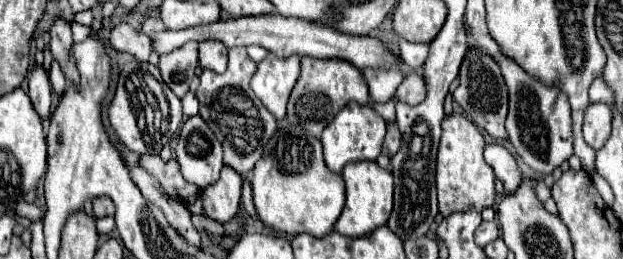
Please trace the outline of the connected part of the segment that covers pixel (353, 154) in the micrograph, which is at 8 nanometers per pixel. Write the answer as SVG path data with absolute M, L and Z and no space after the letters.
M349 101L349 105L345 105L345 109L341 109L341 113L337 113L337 117L333 117L333 121L323 129L323 135L321 135L323 155L325 155L325 163L331 171L341 173L345 163L365 161L365 159L375 161L379 157L387 123L395 121L395 101L389 101L383 105L373 105L373 107L357 105L355 101Z

